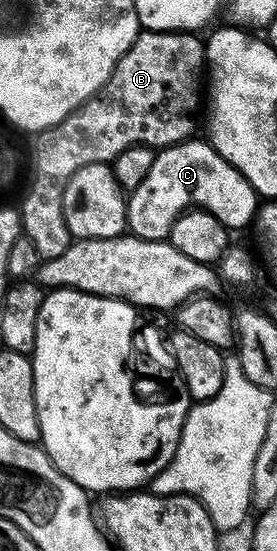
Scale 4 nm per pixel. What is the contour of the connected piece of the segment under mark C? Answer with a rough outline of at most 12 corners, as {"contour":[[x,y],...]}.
{"contour":[[207,140],[165,146],[127,196],[127,230],[167,240],[190,208],[230,231],[260,198]]}

